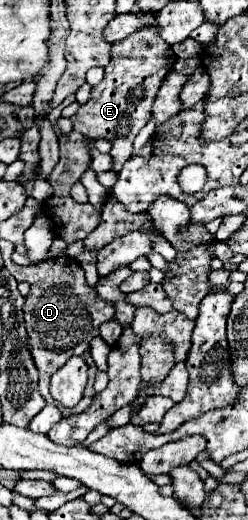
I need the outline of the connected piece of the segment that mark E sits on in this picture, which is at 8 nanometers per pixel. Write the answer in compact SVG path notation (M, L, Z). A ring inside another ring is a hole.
M144 27L130 37L116 41L110 51L110 63L104 67L104 79L92 87L88 103L80 105L78 113L72 117L76 131L90 139L108 139L112 143L112 161L114 173L120 173L124 161L132 155L132 143L138 131L152 117L152 103L158 95L158 89L164 77L170 73L176 55L170 45L158 37L156 27Z

